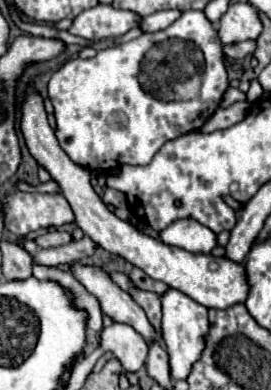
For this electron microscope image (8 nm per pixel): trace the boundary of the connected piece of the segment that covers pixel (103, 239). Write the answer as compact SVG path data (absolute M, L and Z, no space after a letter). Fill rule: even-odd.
M31 91L25 105L23 105L23 117L21 117L21 131L27 143L29 153L35 157L35 161L49 171L51 179L59 185L61 195L69 201L77 225L83 229L85 235L89 235L99 247L105 251L119 255L133 263L135 267L143 269L149 277L167 283L169 287L189 295L193 301L215 307L215 309L227 309L235 303L243 303L247 299L247 281L245 281L245 269L243 265L237 265L225 257L213 257L213 255L195 255L177 247L169 247L159 239L153 239L145 233L141 233L131 223L119 219L115 213L107 209L107 205L101 201L101 197L91 187L93 173L89 169L81 169L81 165L73 165L69 161L69 155L57 145L57 137L53 129L47 123L47 115L43 109L43 99ZM215 261L215 269L213 269Z

